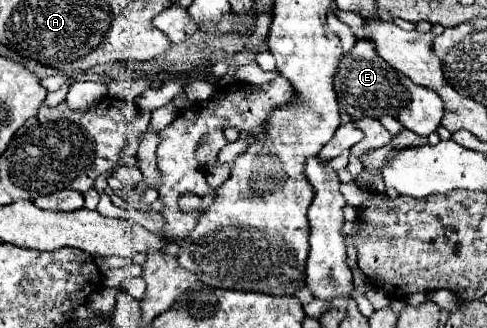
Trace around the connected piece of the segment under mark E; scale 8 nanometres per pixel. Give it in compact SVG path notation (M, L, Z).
M363 39L357 41L351 53L345 53L345 61L339 67L339 73L335 75L335 91L341 109L347 111L353 119L361 115L393 115L405 129L421 137L427 137L437 131L445 113L443 99L435 91L423 89L415 85L409 77L403 77L403 73L391 69L383 59L379 59L373 45Z

